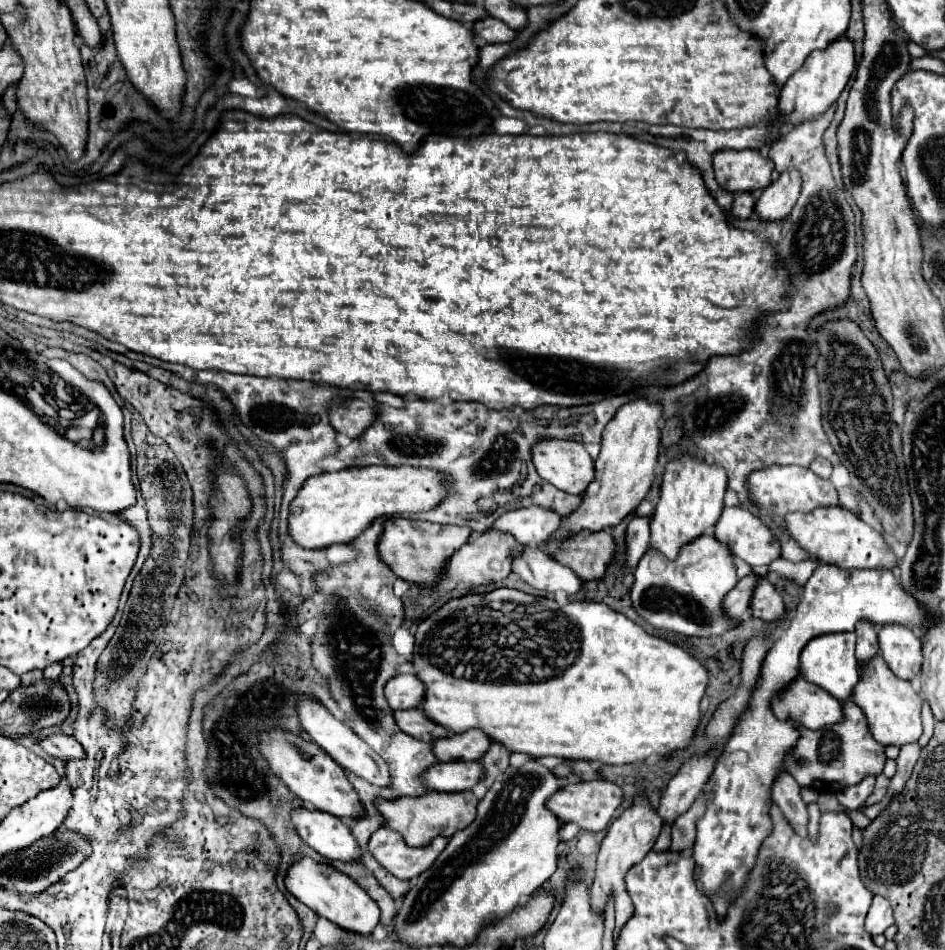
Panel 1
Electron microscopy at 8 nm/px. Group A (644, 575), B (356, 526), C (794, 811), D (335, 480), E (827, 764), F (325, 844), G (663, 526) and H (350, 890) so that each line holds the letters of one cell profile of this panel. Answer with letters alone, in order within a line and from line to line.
A
B D
C
E
F
G
H

